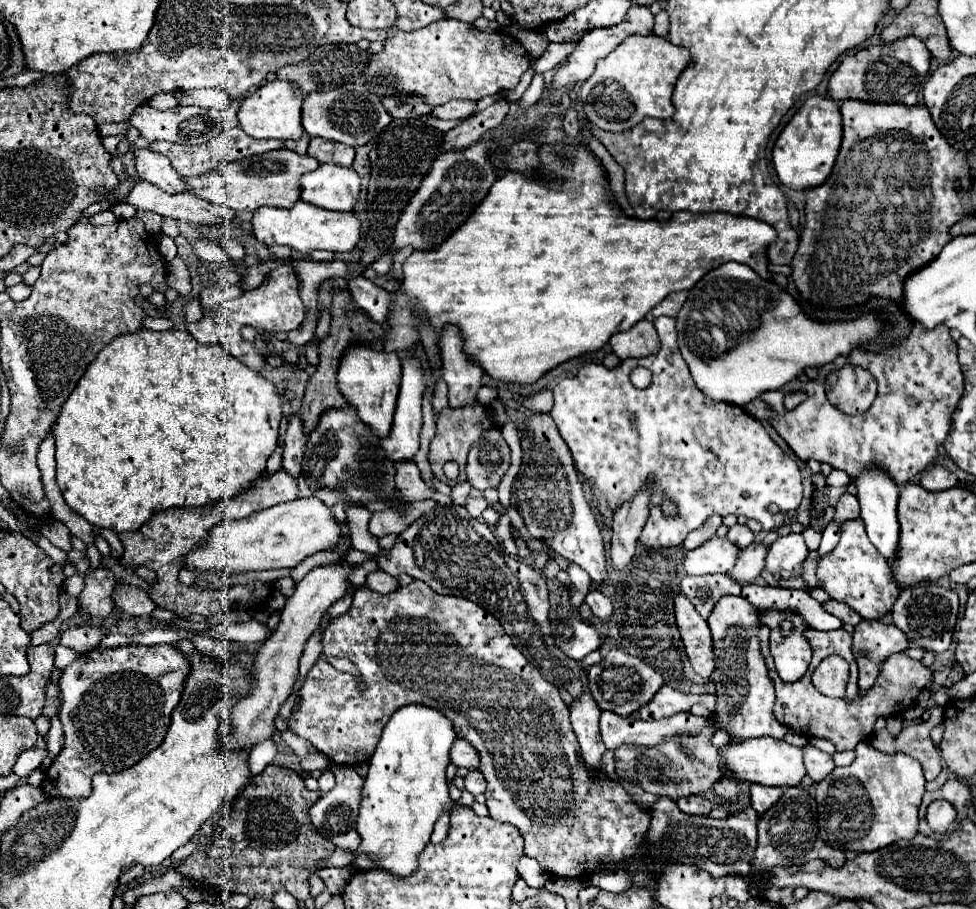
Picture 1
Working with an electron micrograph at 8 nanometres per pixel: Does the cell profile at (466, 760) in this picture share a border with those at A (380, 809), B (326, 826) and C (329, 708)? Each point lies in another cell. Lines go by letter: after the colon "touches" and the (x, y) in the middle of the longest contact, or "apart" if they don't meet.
A: touches (451, 748)
B: apart
C: touches (473, 749)

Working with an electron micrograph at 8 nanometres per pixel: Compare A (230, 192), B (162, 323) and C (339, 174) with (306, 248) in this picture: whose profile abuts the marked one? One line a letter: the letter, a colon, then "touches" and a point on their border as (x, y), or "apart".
A: touches (276, 207)
B: apart
C: touches (325, 208)

